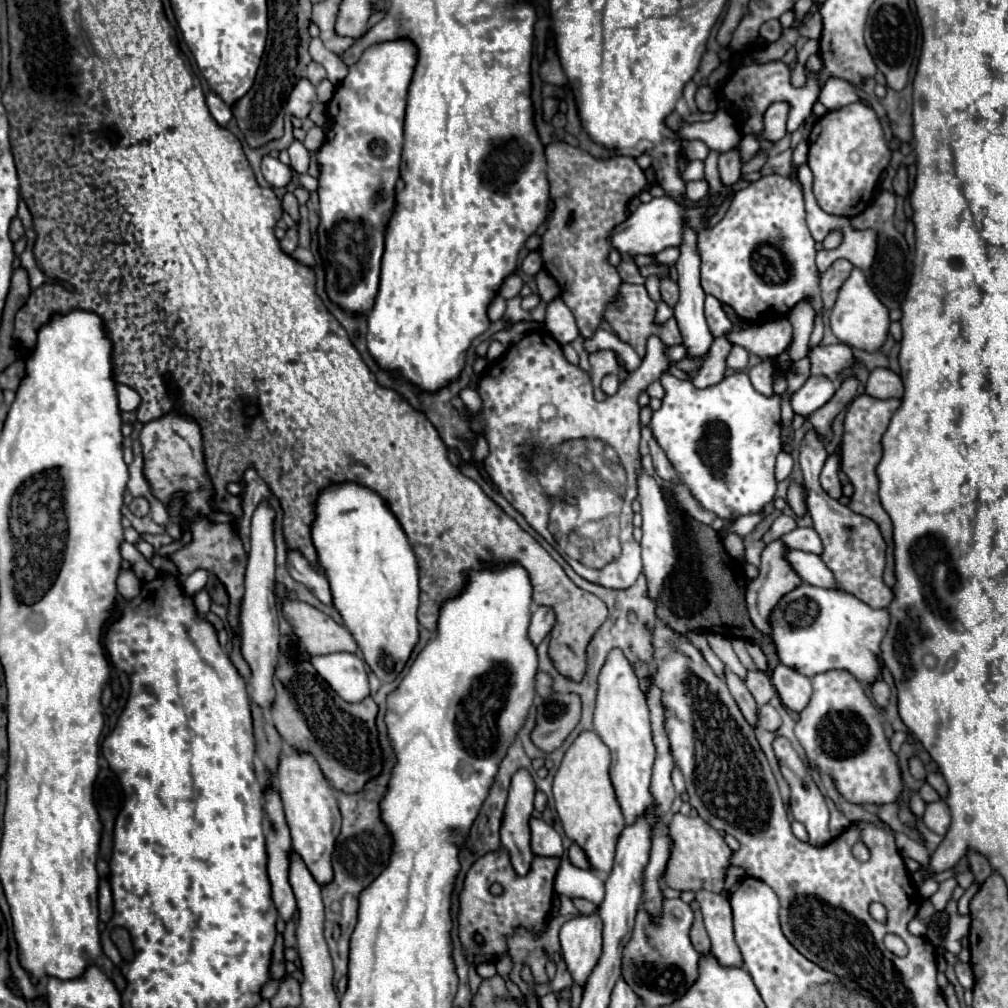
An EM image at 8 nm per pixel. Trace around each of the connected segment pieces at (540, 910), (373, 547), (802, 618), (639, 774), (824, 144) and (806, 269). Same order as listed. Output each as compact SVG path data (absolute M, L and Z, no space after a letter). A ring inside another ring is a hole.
M502 847L498 851L486 853L480 857L466 875L466 885L460 893L460 941L470 961L484 963L490 955L506 953L506 935L516 927L530 927L538 931L540 919L546 919L550 913L550 897L554 887L554 877L560 867L560 857L536 857L536 865L528 871L526 877L518 877L512 869L510 855ZM492 881L498 881L504 887L504 893L494 897L490 893ZM474 933L482 935L482 943L474 947Z
M356 481L332 483L320 491L316 499L316 517L312 523L312 543L318 553L318 565L330 583L332 605L344 619L344 625L358 643L364 661L378 675L380 681L394 681L398 671L404 669L416 641L418 641L419 568L412 545L388 509L386 501Z
M802 583L778 601L768 621L772 627L770 637L782 665L806 677L830 669L846 669L866 685L876 681L880 671L880 643L890 625L890 613L886 609L870 609L840 589L822 589Z
M612 649L600 669L598 675L598 693L596 693L596 709L594 709L594 731L602 737L612 753L610 779L620 801L626 823L634 821L634 817L642 815L644 809L650 807L650 777L652 765L656 757L656 749L652 743L646 697L640 689L638 677L630 661L626 659L622 649Z
M850 103L828 111L824 117L816 119L808 147L808 167L814 173L812 191L818 205L830 215L854 217L862 213L872 203L878 179L890 163L890 149L874 109L862 103Z
M794 173L792 177L782 177L782 175L764 175L758 181L750 183L746 189L740 189L734 193L734 199L724 215L724 219L720 223L716 223L714 227L706 227L702 231L698 231L698 253L700 253L700 285L704 289L704 293L714 295L720 303L730 305L740 317L750 319L750 321L772 321L778 317L784 317L798 301L802 299L812 299L812 305L816 311L822 309L822 299L820 299L820 277L818 277L818 269L814 263L816 257L816 249L814 249L814 239L806 227L806 211L804 211L804 199L802 199L802 189L800 185L796 185L794 181Z

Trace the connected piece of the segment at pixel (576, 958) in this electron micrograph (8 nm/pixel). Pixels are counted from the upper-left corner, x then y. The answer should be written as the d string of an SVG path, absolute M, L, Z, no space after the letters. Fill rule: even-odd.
M598 913L580 915L564 923L560 929L560 943L574 983L586 985L590 969L594 969L602 953L602 919Z

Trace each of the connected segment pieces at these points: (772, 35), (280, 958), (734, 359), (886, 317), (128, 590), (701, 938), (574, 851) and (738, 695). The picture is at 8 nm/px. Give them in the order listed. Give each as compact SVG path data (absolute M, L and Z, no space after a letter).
M772 19L772 21L766 21L762 27L760 27L760 37L764 37L766 41L776 41L778 37L780 37L780 33L782 33L782 29L780 29L780 23L776 21L776 19Z
M282 935L276 937L276 945L272 951L272 963L270 963L270 977L280 979L284 977L284 947L282 947Z
M734 345L732 351L730 351L730 355L728 355L728 359L726 359L726 363L734 371L746 369L748 367L748 351L744 347L740 347L740 345Z
M852 269L850 277L842 285L830 315L830 327L844 345L850 345L868 353L876 353L884 345L888 337L888 327L890 327L890 313L888 313L888 307L876 297L876 293L866 281L866 275L860 269Z
M124 569L120 571L120 575L118 575L118 593L126 601L134 599L140 593L140 587L142 587L142 581L132 571L124 571Z
M696 901L690 903L692 911L694 911L694 925L690 929L690 939L692 939L692 945L696 951L700 953L708 953L710 951L710 939L708 939L708 933L704 929L704 921L702 921L702 913L700 913L700 907Z
M576 843L570 845L570 849L568 849L568 859L570 859L570 863L572 863L574 867L592 869L592 867L590 867L590 861L588 861L588 857L586 857L586 853L584 853L584 849L582 849L580 845L576 845Z
M726 671L726 683L728 683L728 689L730 689L732 697L736 699L742 715L746 717L746 721L748 721L752 727L756 727L756 723L758 723L756 701L754 701L754 697L752 697L752 693L748 691L748 687L744 685L744 681L742 681L738 675Z

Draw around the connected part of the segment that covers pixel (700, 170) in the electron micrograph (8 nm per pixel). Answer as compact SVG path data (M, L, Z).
M690 161L686 171L682 173L684 181L698 181L704 179L704 161Z

